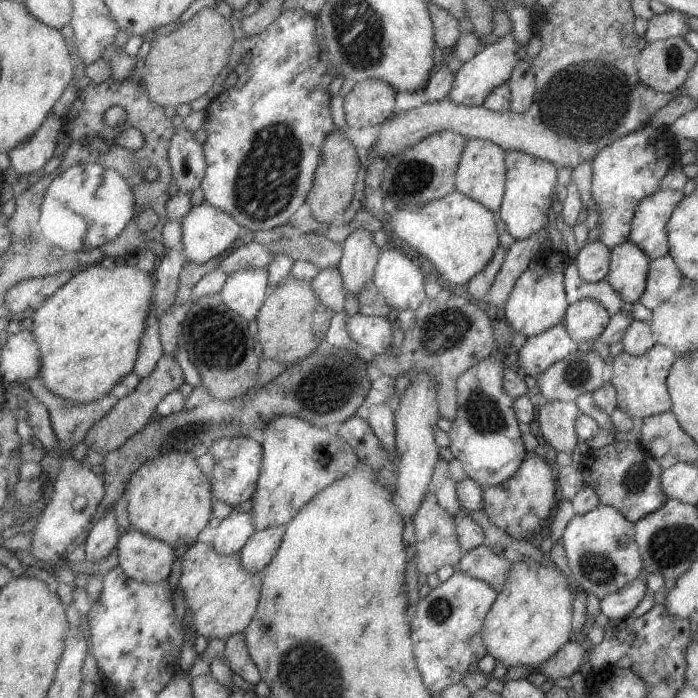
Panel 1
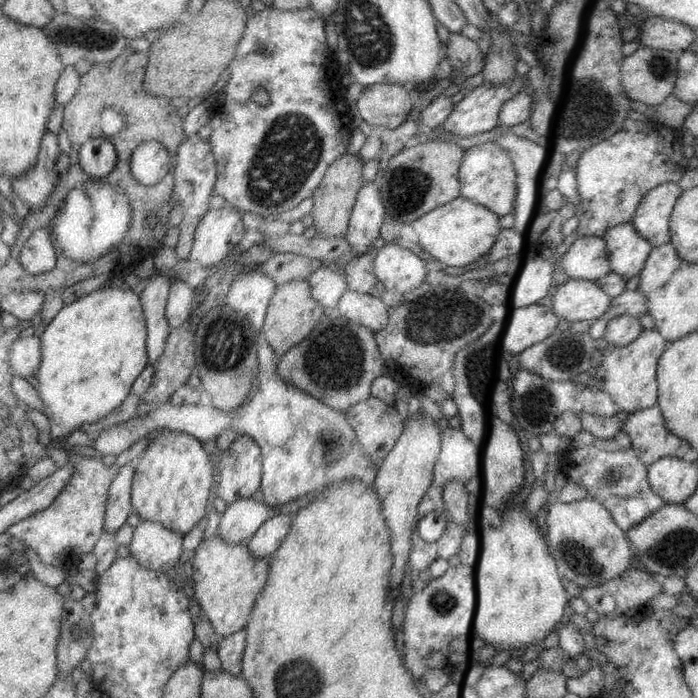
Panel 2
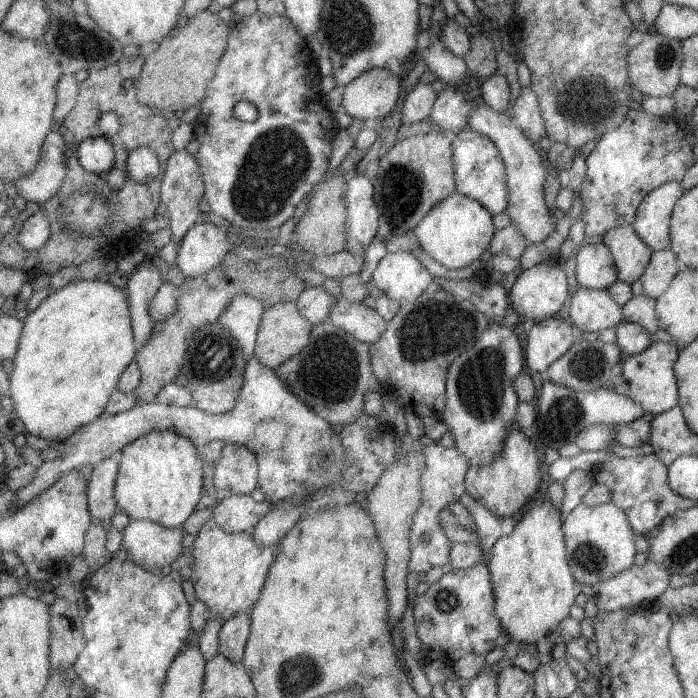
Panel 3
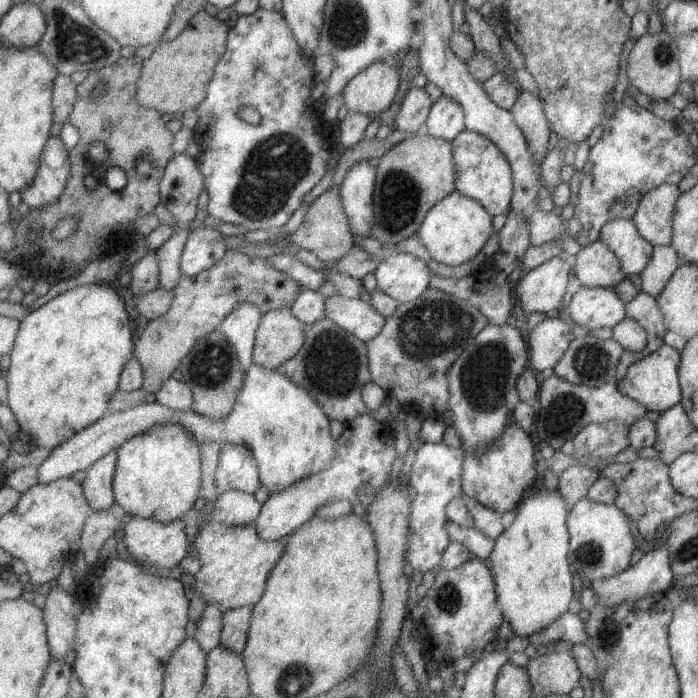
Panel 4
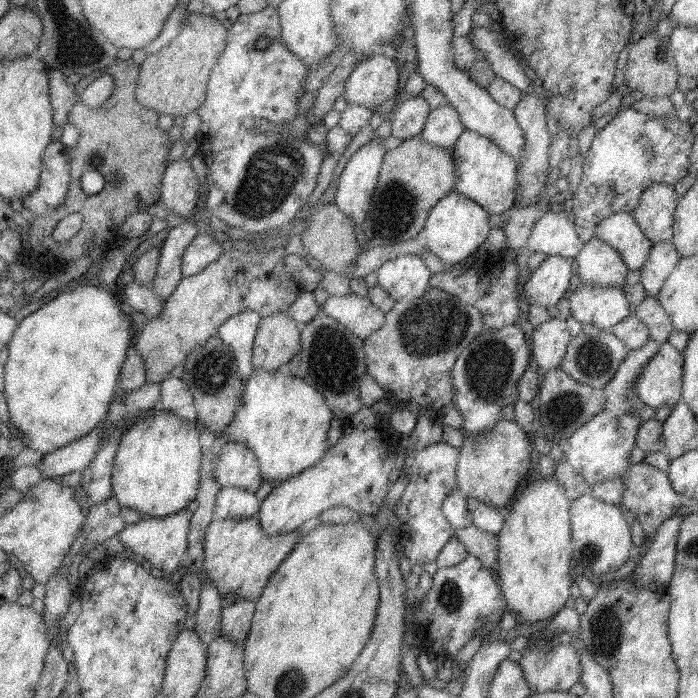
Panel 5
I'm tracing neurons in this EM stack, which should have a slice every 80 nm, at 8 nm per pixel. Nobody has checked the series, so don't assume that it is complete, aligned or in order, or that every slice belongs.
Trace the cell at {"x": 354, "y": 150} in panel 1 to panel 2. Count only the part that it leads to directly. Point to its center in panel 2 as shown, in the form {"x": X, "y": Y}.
{"x": 334, "y": 202}

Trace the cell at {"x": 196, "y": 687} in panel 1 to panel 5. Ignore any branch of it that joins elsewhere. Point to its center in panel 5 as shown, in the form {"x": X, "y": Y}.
{"x": 227, "y": 675}

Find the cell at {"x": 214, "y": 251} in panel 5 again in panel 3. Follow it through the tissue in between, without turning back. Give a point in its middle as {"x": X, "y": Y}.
{"x": 204, "y": 249}

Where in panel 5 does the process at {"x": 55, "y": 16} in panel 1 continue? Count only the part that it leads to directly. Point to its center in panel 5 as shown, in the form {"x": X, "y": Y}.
{"x": 19, "y": 34}

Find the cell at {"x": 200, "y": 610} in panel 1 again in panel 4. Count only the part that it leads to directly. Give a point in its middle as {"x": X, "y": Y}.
{"x": 236, "y": 563}

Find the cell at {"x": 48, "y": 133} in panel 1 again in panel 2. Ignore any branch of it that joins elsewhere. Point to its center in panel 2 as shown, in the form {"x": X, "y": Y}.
{"x": 34, "y": 190}

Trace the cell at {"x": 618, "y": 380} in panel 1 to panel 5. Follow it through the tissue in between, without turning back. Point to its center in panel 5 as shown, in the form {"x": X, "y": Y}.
{"x": 659, "y": 385}

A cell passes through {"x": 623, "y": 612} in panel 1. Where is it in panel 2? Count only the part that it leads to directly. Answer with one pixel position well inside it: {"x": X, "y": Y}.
{"x": 636, "y": 585}

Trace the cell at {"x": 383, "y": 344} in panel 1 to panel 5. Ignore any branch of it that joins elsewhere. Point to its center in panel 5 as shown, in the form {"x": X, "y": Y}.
{"x": 362, "y": 316}

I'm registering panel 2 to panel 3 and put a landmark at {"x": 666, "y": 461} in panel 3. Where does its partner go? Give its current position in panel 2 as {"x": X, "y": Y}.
{"x": 647, "y": 460}

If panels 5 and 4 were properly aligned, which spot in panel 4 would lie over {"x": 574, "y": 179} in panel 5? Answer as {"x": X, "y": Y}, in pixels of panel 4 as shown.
{"x": 574, "y": 179}

